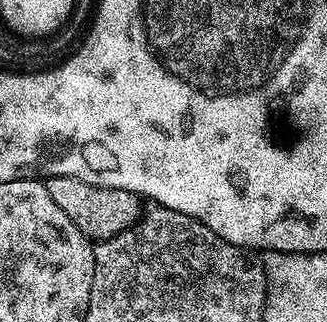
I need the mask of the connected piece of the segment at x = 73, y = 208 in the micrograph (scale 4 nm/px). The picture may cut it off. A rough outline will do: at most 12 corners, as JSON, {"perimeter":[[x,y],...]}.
{"perimeter":[[49,177],[52,202],[92,242],[137,224],[135,192]]}

